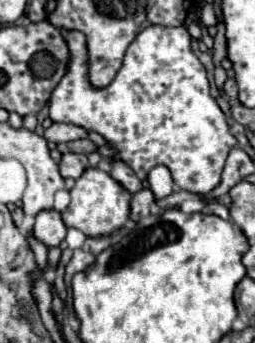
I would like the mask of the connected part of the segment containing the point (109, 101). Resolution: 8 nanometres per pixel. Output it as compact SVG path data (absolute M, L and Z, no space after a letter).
M183 25L145 27L129 45L123 65L115 75L115 81L111 81L105 89L93 89L87 81L87 44L83 33L69 31L67 45L71 51L71 67L69 73L61 79L61 83L51 93L51 101L49 101L51 121L73 123L77 127L83 127L85 131L97 131L117 153L117 157L135 171L139 179L145 179L153 167L165 165L171 171L177 187L185 191L209 193L221 183L221 173L227 155L237 145L237 141L231 135L225 115L219 109L217 101L209 95L209 81L205 75L205 67L193 55L191 35Z

